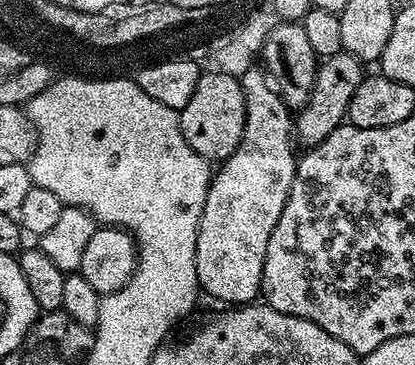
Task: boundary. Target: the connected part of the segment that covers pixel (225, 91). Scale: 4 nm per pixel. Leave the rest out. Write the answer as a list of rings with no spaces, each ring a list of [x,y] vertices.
[[[207,72],[200,75],[197,82],[197,90],[193,90],[193,98],[179,112],[179,125],[181,134],[185,134],[185,142],[197,150],[197,154],[204,156],[209,162],[222,162],[227,160],[233,150],[241,142],[241,134],[245,130],[245,98],[243,97],[243,85],[238,75],[230,76],[227,72]]]

